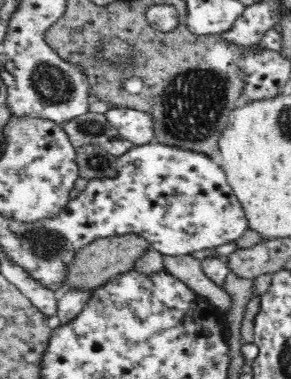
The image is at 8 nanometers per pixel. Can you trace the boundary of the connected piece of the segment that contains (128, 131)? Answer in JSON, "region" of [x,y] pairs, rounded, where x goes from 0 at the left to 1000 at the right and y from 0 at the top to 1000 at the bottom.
{"region":[[[381,280],[357,301],[368,322],[405,343],[412,361],[457,383],[515,380],[533,364],[526,309],[502,293]]]}

